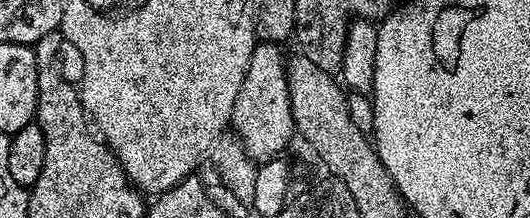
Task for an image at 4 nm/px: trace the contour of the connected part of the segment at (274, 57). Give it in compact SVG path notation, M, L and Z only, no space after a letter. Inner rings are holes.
M276 42L257 43L232 111L231 127L244 143L244 149L257 162L277 159L282 153L280 151L291 142L292 136L294 140L296 132L296 123L290 110L286 55L280 48L283 47Z

